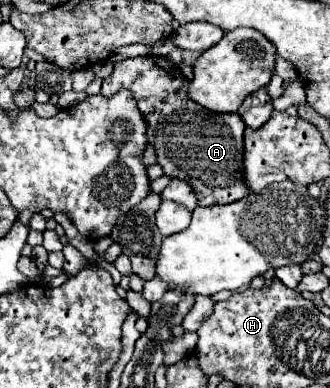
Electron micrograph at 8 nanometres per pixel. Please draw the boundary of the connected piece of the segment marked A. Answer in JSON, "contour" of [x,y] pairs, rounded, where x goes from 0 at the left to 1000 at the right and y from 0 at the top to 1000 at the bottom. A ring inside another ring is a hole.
{"contour":[[[445,142],[445,147],[403,147],[403,152],[361,157],[348,162],[348,188],[336,188],[324,214],[342,214],[342,224],[355,214],[361,229],[391,229],[409,245],[421,286],[445,312],[445,363],[470,374],[482,425],[500,436],[500,451],[579,472],[609,534],[706,523],[761,497],[736,472],[736,338],[742,338],[736,307],[718,291],[664,296],[627,286],[621,276],[579,260],[567,245],[573,209],[512,152]]]}

